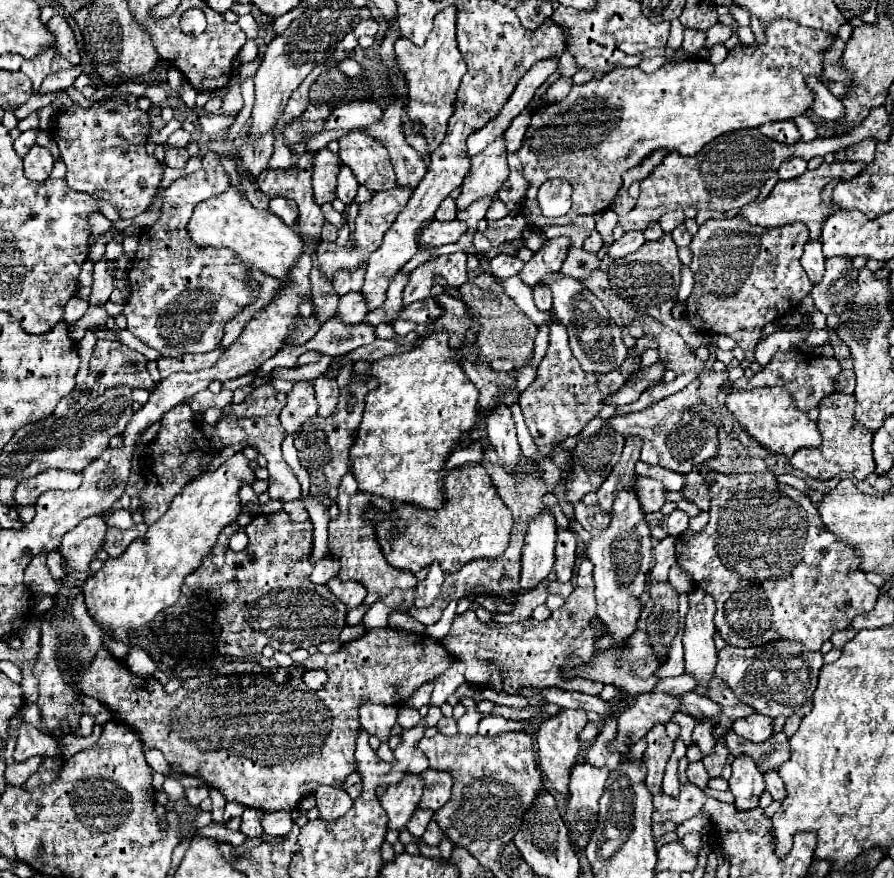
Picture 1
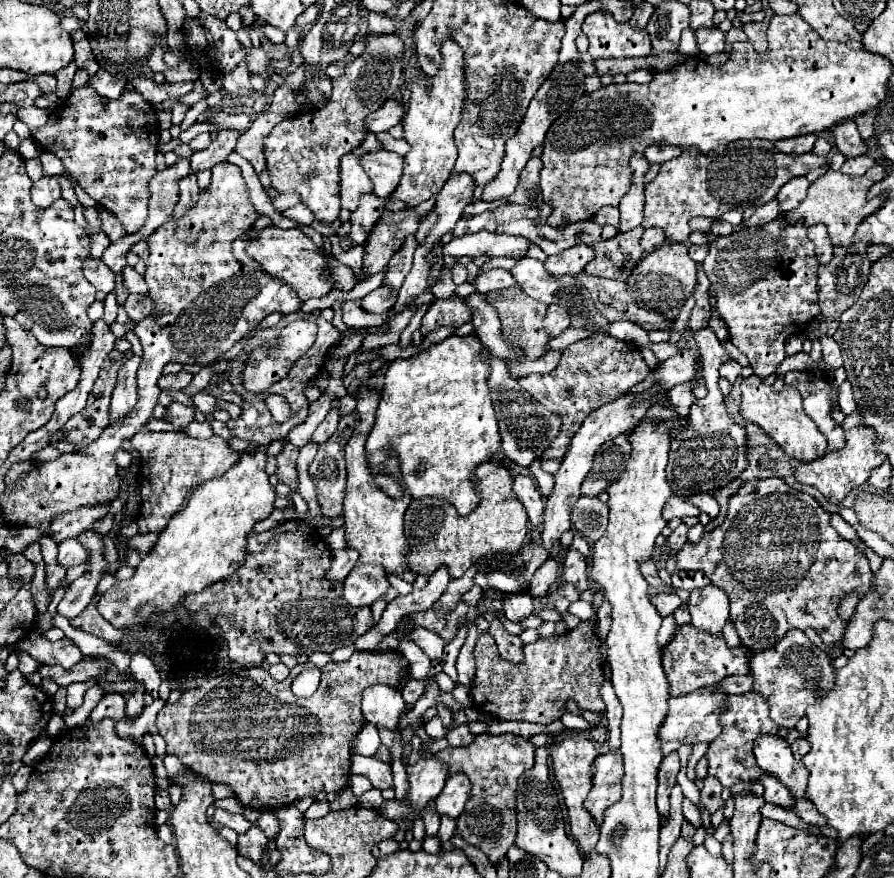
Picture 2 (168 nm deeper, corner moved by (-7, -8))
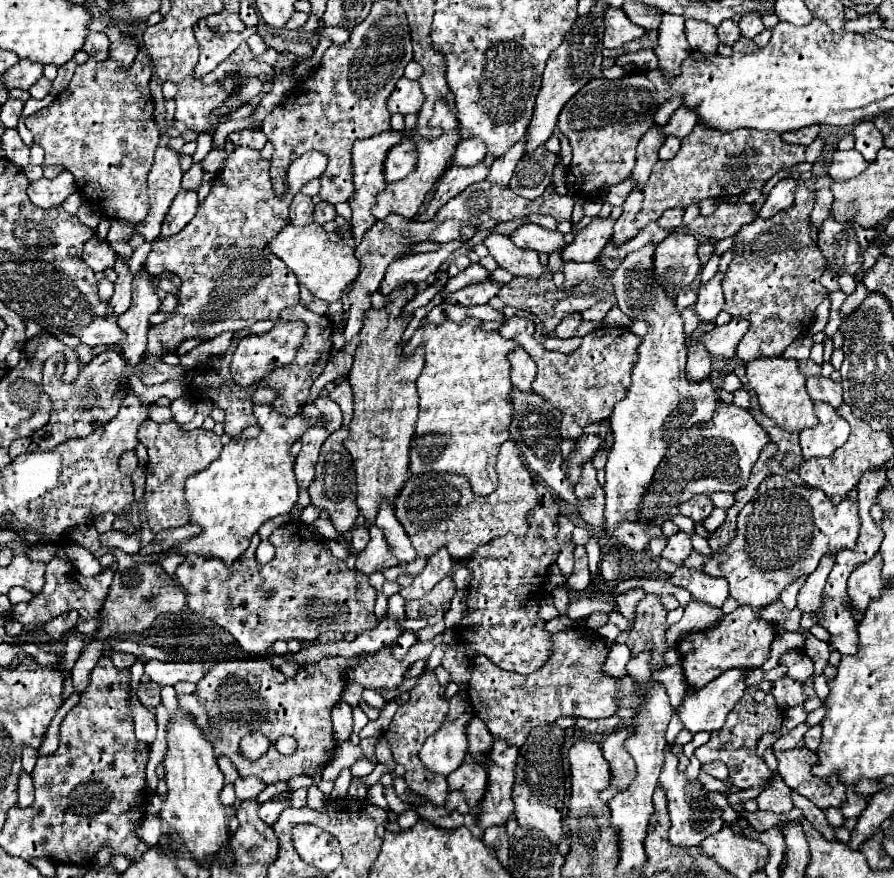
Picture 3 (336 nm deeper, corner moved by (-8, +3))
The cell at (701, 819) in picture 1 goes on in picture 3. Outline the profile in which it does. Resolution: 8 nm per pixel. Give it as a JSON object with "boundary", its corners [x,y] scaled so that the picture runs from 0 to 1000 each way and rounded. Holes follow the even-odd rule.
{"boundary":[[[795,868],[795,870],[786,870],[784,872],[786,879],[791,879],[793,884],[802,886],[802,888],[813,888],[815,879],[813,879],[813,872],[809,868]]]}

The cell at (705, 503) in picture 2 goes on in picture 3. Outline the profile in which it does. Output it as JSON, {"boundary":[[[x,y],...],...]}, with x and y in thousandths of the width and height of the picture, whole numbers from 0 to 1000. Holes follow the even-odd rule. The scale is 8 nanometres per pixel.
{"boundary":[[[800,560],[800,565],[795,565],[795,569],[800,572],[802,579],[809,579],[809,581],[813,581],[813,579],[818,579],[822,574],[822,565],[809,563],[809,560]]]}

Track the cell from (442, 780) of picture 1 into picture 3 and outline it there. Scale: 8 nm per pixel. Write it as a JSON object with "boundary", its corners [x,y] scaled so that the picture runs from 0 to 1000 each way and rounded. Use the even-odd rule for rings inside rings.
{"boundary":[[[520,866],[509,879],[500,884],[502,900],[513,900],[522,907],[525,918],[536,918],[545,897],[545,877],[538,870]]]}

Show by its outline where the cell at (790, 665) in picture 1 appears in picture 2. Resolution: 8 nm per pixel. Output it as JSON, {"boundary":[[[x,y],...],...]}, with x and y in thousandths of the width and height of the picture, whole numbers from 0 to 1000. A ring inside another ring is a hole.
{"boundary":[[[881,719],[864,739],[841,746],[837,769],[843,773],[841,787],[857,794],[861,817],[875,830],[886,830],[902,814],[902,808],[915,801],[933,778],[933,760],[926,744],[913,737],[899,719]]]}

